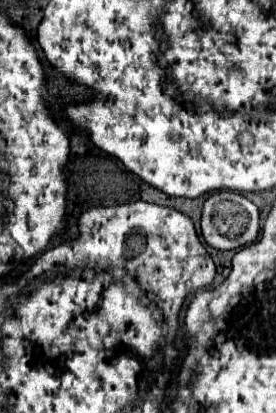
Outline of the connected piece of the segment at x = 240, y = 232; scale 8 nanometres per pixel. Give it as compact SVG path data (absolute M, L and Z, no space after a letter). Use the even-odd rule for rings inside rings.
M220 190L206 198L202 208L202 236L218 250L236 250L256 240L258 236L258 208L242 194L232 190Z

